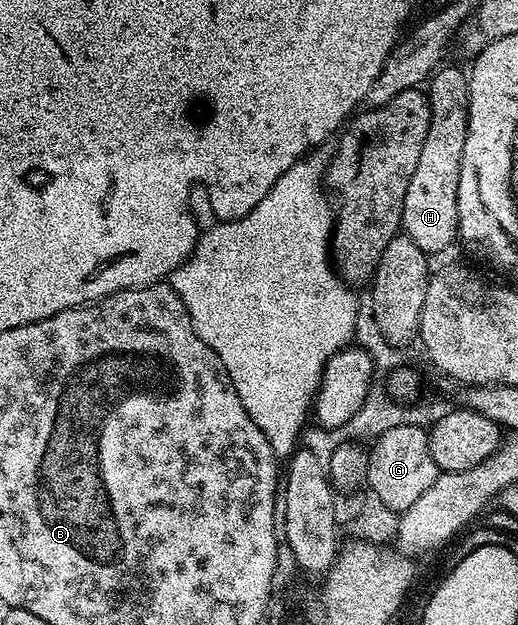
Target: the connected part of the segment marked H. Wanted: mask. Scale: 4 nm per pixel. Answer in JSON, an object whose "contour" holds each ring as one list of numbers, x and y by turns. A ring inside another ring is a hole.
{"contour":[[449,63,443,64,441,67,434,70,428,78,428,86,425,90,426,98,430,104,430,122,428,123,428,135,424,139,424,148,420,151,420,160,416,162,416,171,412,174,412,183,408,183,408,195,404,195,404,211,402,212,402,229,405,236,412,239,412,243,416,243,416,247,420,247,420,251,427,255,434,253,442,253,449,247,453,241,459,240,458,235,458,188,460,187,460,159,464,159,464,139,468,135,468,111,470,110,470,82,467,74,462,73,454,65]]}

